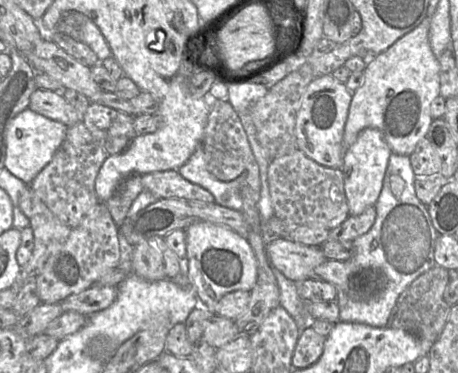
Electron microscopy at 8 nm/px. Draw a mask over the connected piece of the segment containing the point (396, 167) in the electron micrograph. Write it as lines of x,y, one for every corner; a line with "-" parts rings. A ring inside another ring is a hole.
392,153
383,179
380,195
374,204
376,219
372,227
352,241
354,254
350,260
359,268
376,269
386,278
385,287
368,299
353,299
338,290
336,301
341,322
363,323
385,327
400,294
421,274
437,265
434,258
435,245
440,232
434,227
427,207
417,198
414,174
409,156
-
398,174
405,181
401,196
396,197
390,189
390,176

